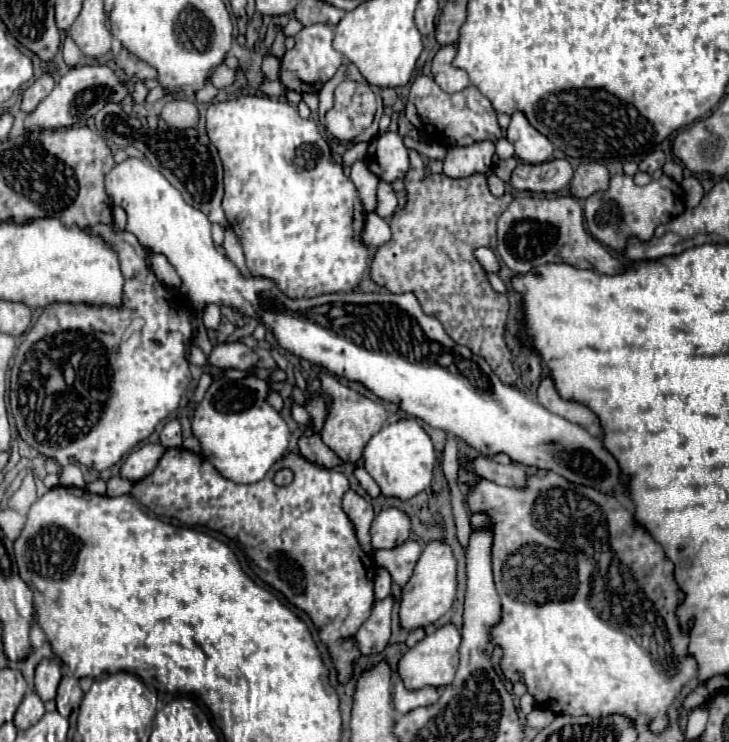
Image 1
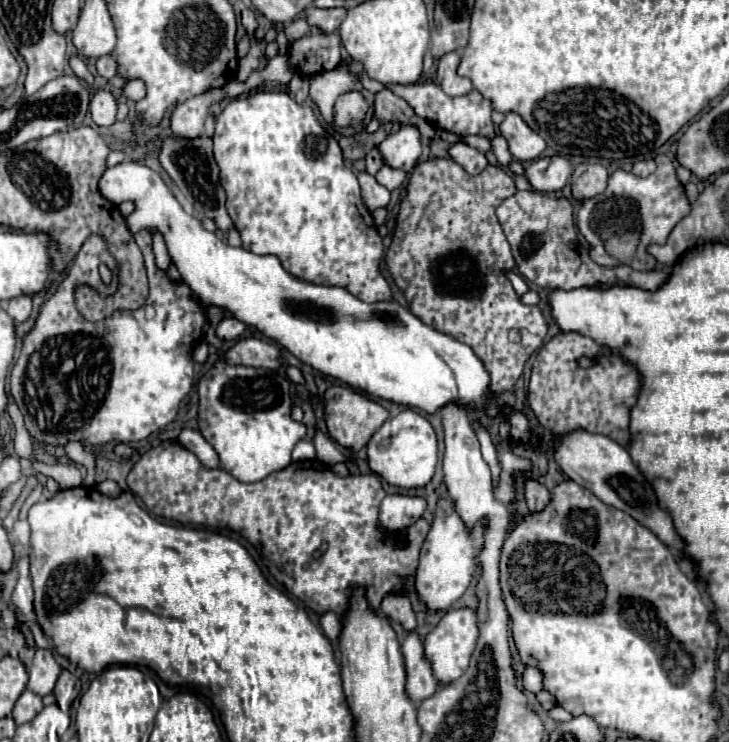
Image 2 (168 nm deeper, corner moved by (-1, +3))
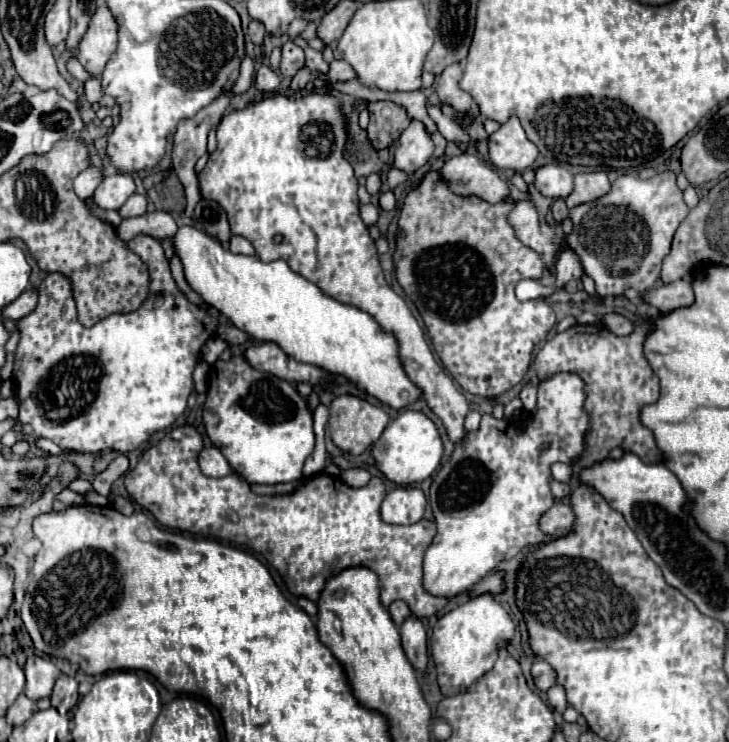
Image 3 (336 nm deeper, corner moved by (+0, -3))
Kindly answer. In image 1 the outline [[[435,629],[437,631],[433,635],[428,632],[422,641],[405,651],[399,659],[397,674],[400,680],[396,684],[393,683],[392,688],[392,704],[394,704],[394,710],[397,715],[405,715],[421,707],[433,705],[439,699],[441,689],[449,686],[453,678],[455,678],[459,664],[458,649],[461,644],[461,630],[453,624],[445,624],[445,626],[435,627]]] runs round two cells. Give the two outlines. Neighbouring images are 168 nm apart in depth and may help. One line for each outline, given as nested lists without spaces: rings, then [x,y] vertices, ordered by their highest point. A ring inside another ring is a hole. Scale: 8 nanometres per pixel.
[[[445,624],[435,629],[437,631],[433,635],[428,632],[422,641],[405,651],[399,659],[397,674],[408,691],[422,689],[425,686],[444,689],[455,678],[459,664],[458,649],[461,644],[461,630],[453,624]]]
[[[399,680],[396,684],[393,683],[392,704],[394,704],[394,710],[397,715],[405,715],[421,707],[433,705],[439,699],[440,694],[441,689],[429,686],[415,691],[408,691]]]

